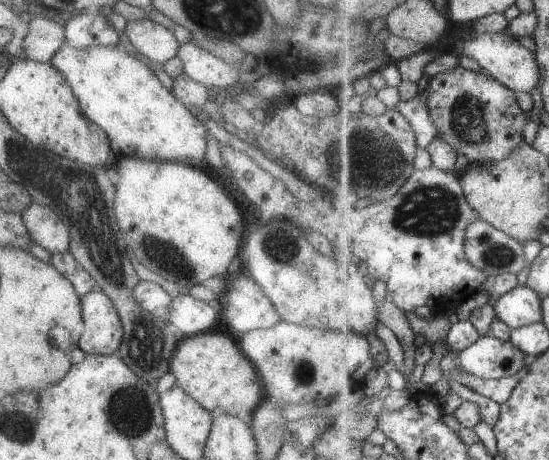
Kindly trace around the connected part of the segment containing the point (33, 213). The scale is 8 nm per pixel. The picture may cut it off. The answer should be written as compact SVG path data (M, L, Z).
M31 201L19 216L33 243L51 254L68 252L70 236L67 227L49 207Z

